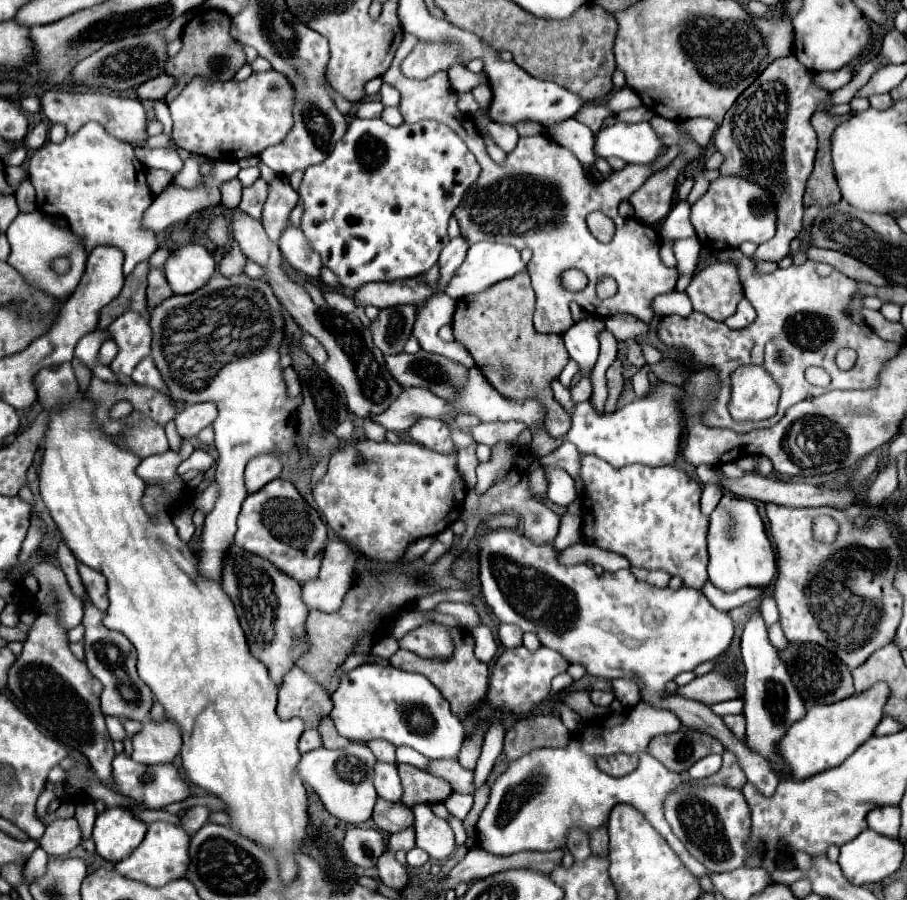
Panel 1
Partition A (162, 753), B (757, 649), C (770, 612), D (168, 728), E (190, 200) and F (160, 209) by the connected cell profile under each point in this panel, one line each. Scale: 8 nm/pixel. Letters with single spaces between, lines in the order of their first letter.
A D
B
C
E F

